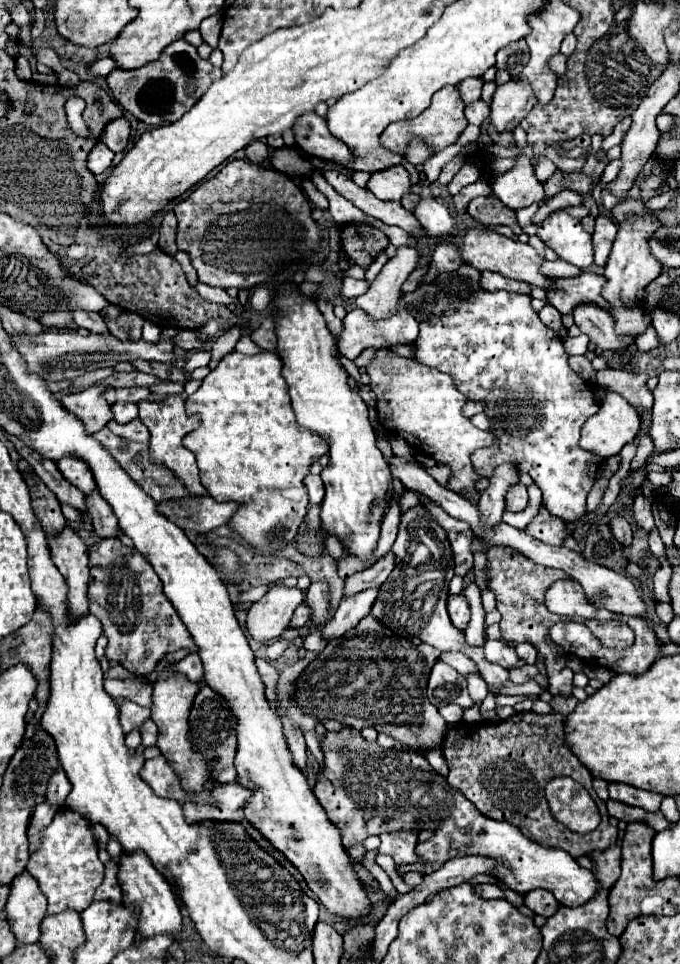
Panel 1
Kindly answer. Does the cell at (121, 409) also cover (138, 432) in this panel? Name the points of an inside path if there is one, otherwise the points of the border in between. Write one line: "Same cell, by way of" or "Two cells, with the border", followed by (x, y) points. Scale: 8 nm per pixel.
Two cells, with the border (113, 419), (113, 421), (118, 422), (118, 424), (127, 424), (128, 422), (131, 422), (132, 420), (135, 420), (139, 417)

